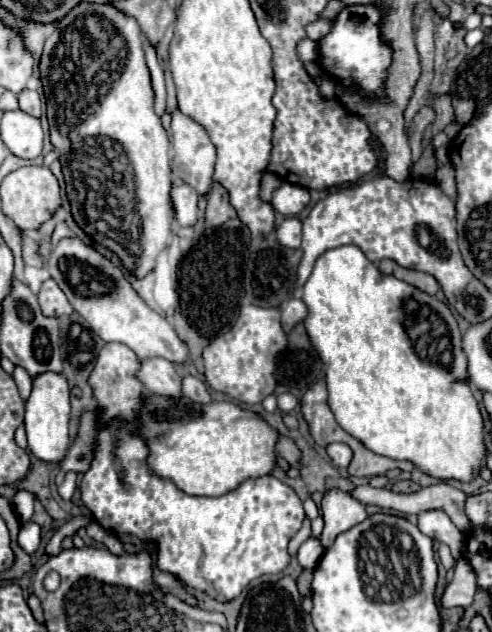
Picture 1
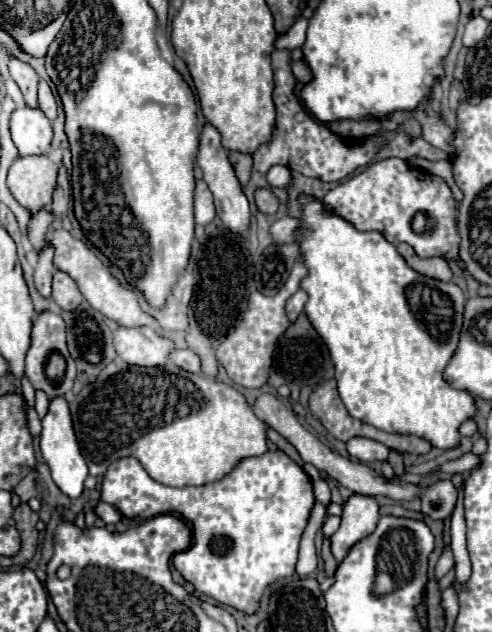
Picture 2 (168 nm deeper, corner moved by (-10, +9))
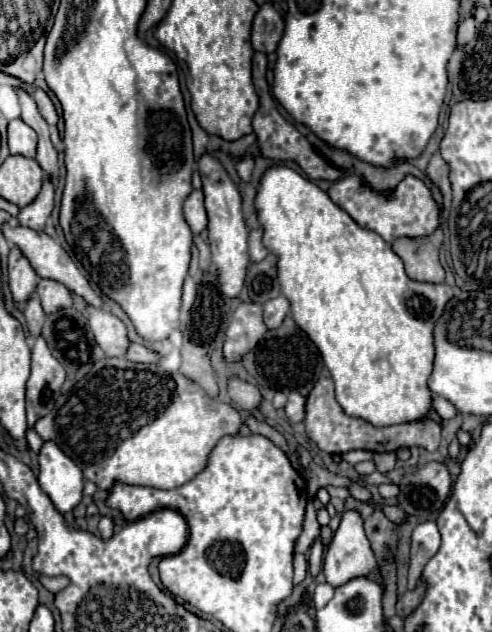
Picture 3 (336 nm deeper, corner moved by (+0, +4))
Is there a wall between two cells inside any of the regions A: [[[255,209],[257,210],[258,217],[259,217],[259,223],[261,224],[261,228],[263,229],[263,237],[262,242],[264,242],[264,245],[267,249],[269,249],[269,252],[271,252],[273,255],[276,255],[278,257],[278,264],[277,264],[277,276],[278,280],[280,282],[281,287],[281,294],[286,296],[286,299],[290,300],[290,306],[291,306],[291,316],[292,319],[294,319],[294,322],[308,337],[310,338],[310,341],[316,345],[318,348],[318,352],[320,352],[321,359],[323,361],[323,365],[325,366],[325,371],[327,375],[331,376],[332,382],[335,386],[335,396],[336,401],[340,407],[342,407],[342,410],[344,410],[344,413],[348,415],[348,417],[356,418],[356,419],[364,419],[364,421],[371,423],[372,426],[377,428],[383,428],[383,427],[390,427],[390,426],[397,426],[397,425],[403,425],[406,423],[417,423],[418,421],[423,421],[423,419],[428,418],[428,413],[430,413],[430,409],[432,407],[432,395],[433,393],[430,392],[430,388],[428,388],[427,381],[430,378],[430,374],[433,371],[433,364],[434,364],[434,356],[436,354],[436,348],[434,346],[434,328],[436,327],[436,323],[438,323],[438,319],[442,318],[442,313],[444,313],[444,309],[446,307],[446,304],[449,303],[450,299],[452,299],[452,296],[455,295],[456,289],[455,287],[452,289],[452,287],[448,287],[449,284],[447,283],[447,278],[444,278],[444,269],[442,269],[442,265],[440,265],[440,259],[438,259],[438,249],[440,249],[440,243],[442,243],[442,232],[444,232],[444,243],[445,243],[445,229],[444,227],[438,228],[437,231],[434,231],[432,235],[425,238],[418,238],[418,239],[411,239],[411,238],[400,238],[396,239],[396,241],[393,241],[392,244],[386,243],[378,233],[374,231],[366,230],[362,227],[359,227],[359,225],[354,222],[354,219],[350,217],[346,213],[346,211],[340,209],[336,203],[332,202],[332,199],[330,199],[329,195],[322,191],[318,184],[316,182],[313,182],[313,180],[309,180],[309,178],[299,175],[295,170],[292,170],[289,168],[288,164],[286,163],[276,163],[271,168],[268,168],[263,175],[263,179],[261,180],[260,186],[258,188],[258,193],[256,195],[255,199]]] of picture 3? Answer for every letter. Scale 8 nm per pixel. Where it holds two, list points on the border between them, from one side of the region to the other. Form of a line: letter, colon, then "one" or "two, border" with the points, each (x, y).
A: two, border (391, 244), (391, 249), (402, 261), (404, 271), (411, 278), (432, 283), (446, 283)

